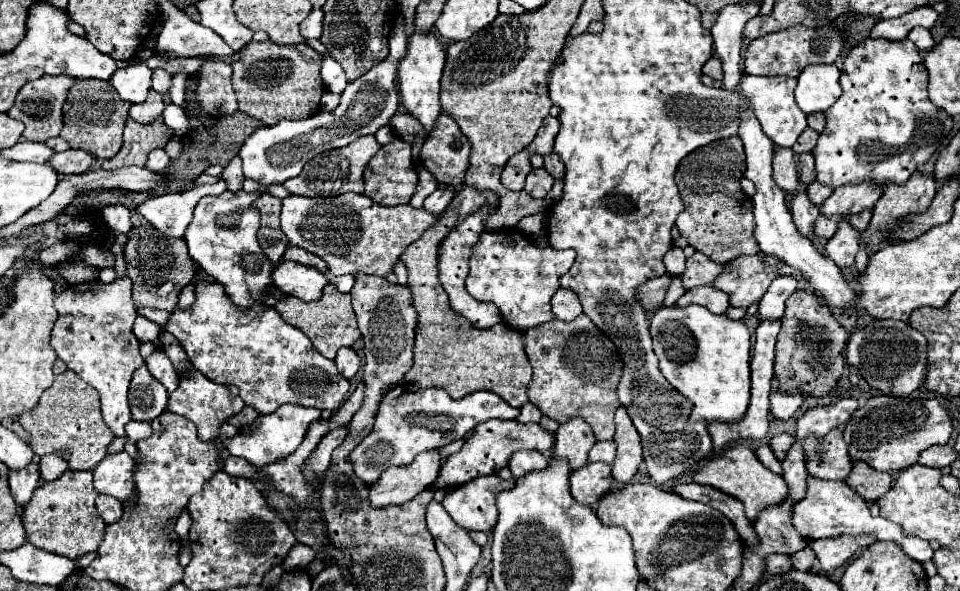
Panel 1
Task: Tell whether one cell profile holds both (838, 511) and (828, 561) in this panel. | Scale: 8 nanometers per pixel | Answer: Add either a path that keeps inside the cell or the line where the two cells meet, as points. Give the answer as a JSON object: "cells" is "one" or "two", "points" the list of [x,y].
{"cells":"two","points":[[809,540],[823,539],[824,537],[837,537],[838,535],[845,534],[855,536],[863,534],[874,534],[876,536],[876,540]]}

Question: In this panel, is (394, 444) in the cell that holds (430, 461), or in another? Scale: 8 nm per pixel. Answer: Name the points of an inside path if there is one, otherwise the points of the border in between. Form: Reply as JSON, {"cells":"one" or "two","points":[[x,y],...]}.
{"cells":"two","points":[[369,486],[373,485],[388,467],[411,465],[412,461],[420,453],[438,450]]}

